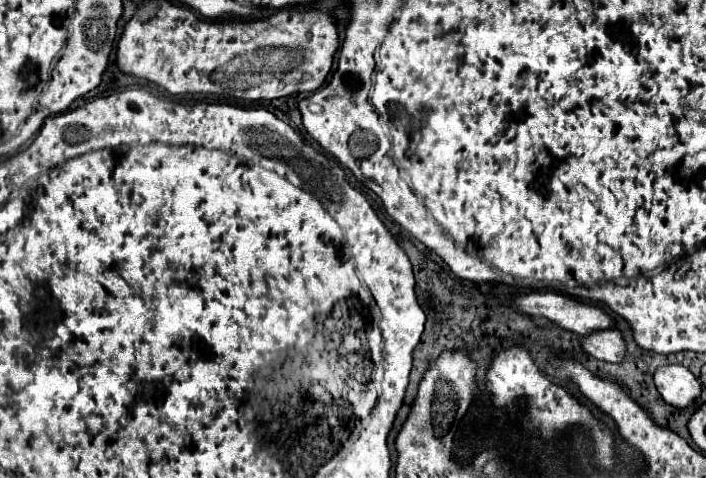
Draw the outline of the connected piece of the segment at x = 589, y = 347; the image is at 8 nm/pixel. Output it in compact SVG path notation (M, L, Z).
M617 329L593 331L581 337L581 347L595 359L609 361L609 363L621 363L627 355L625 341Z

